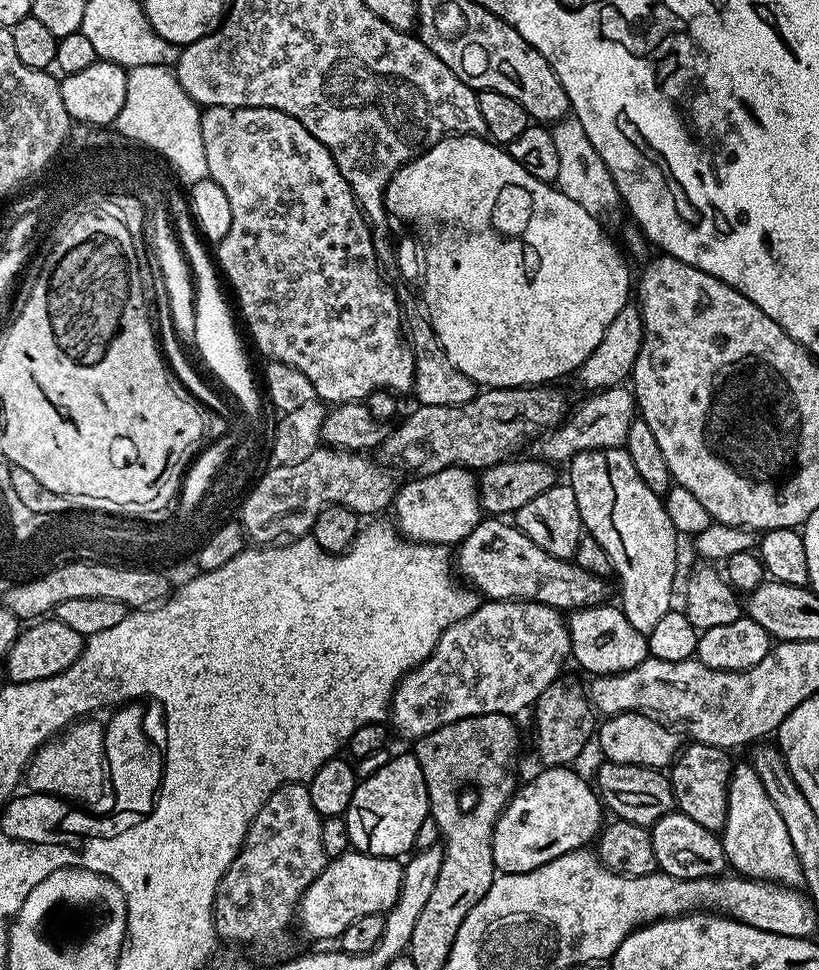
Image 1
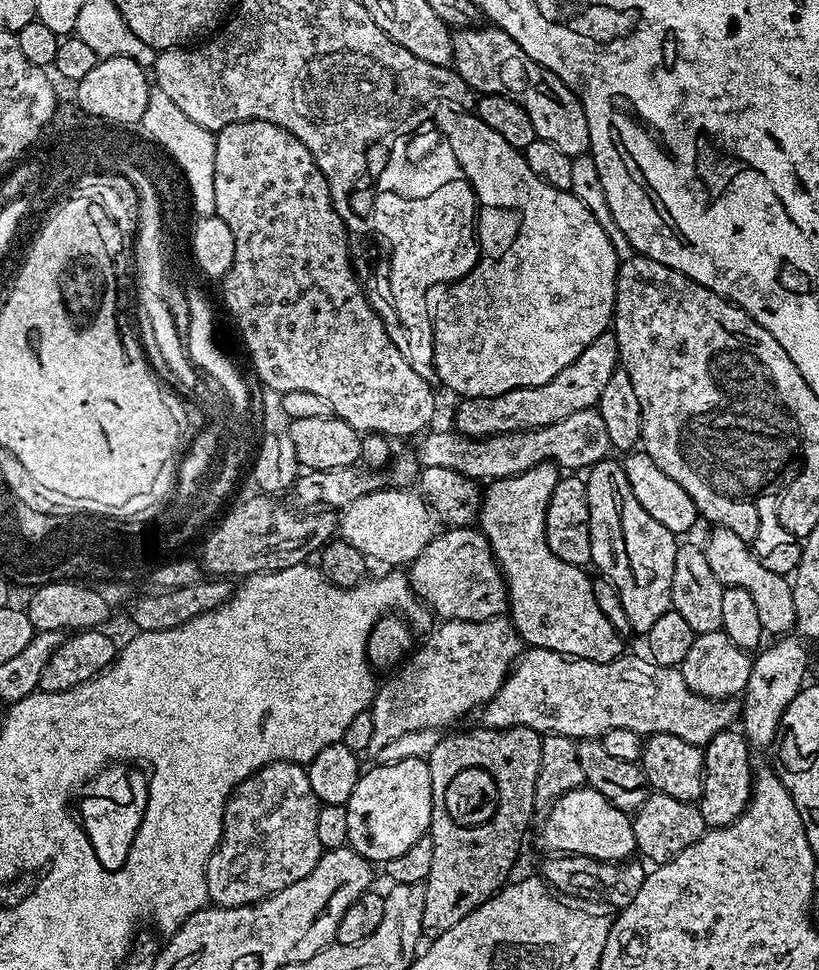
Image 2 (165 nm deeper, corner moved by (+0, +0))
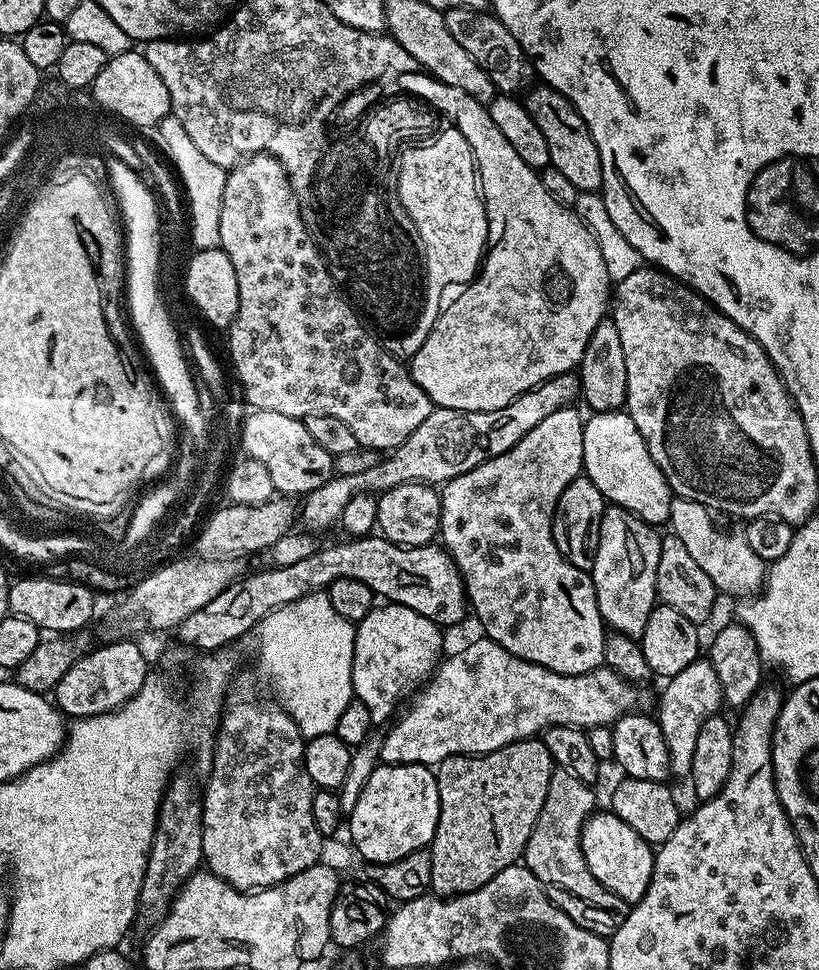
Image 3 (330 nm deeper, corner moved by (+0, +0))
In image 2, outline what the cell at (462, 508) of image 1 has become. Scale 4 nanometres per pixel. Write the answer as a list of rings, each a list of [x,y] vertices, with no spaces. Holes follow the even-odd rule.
[[[385,486],[346,505],[338,516],[338,532],[369,561],[388,564],[384,566],[408,566],[438,535],[438,521],[419,491]]]

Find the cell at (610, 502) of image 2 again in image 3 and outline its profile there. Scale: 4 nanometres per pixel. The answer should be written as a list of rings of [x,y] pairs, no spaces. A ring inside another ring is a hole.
[[[605,507],[600,523],[600,541],[590,573],[596,591],[600,616],[613,632],[638,638],[650,622],[652,609],[658,603],[656,579],[661,533],[653,525],[640,520],[630,510]]]

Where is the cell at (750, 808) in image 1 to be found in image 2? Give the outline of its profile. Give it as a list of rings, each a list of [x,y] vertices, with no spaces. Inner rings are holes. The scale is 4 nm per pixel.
[[[725,730],[714,734],[714,738],[703,745],[703,750],[704,781],[698,807],[708,828],[724,828],[727,824],[733,824],[744,813],[744,808],[752,797],[753,753],[750,751],[748,739],[740,730]]]

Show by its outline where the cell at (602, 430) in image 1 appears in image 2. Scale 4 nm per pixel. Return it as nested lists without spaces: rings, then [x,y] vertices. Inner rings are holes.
[[[596,407],[578,410],[578,414],[570,414],[570,418],[562,418],[562,422],[554,422],[550,426],[531,428],[525,432],[483,436],[481,440],[463,436],[455,430],[432,431],[425,431],[419,437],[420,445],[414,449],[420,467],[442,466],[446,470],[458,470],[458,474],[477,482],[501,480],[549,462],[564,470],[587,470],[599,460],[605,459],[612,448],[610,434],[606,434],[602,414]]]

